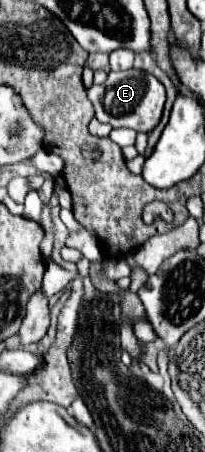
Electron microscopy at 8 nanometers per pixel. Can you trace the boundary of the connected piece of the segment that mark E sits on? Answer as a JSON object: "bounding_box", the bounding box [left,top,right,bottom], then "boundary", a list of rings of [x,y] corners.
{"bounding_box":[88,69,166,133],"boundary":[[[130,69],[130,71],[118,71],[110,73],[104,85],[92,85],[88,89],[88,97],[96,109],[96,119],[102,123],[110,123],[112,127],[130,127],[134,131],[150,133],[164,111],[166,91],[164,85],[150,73]]]}

